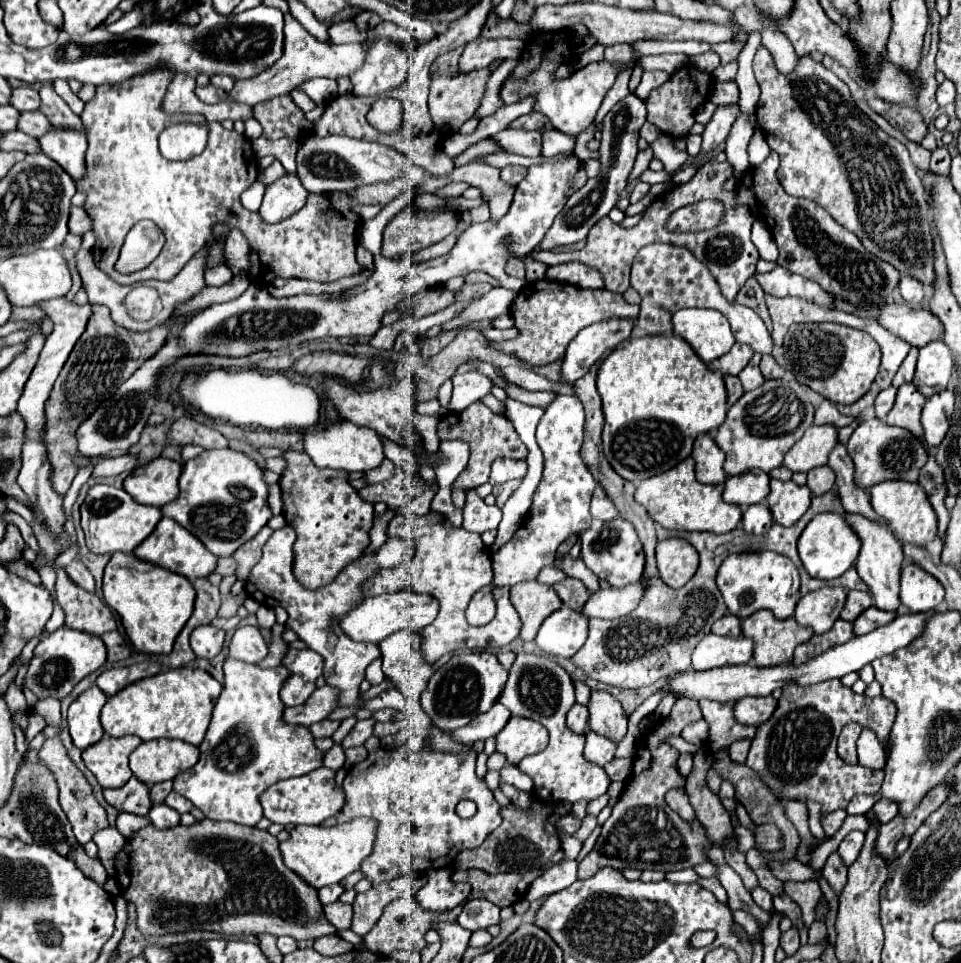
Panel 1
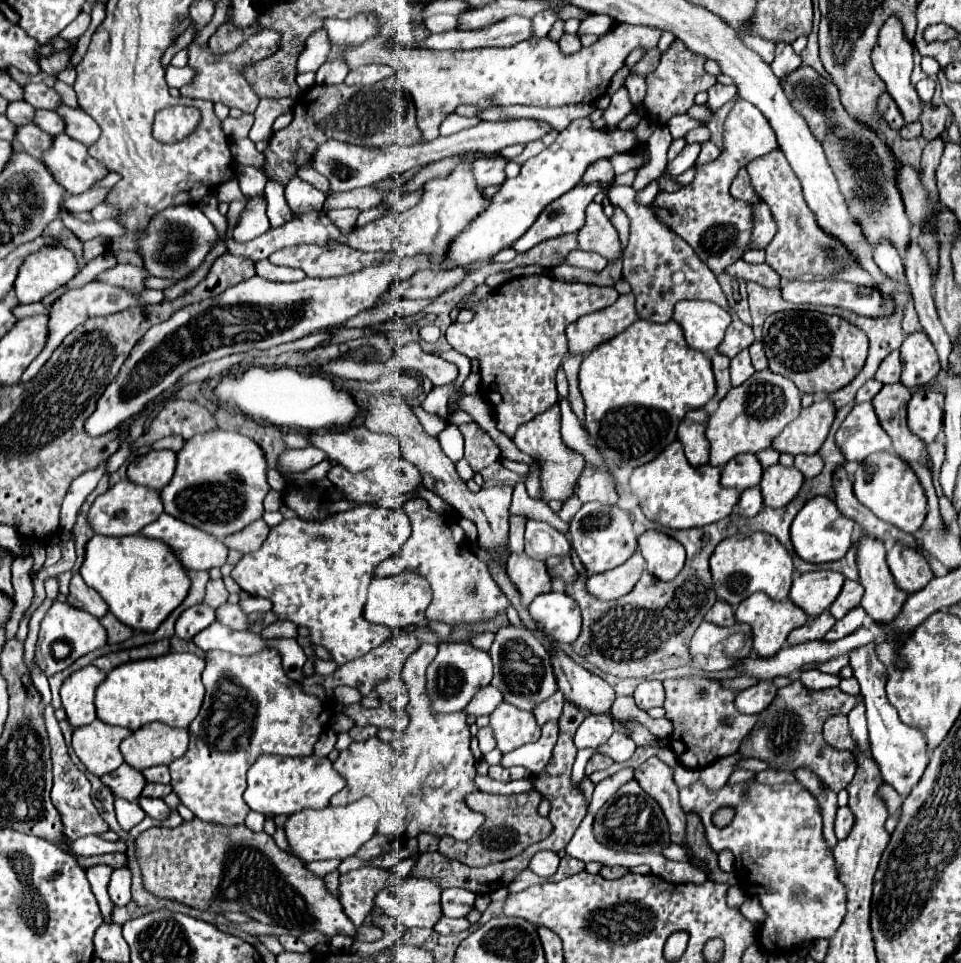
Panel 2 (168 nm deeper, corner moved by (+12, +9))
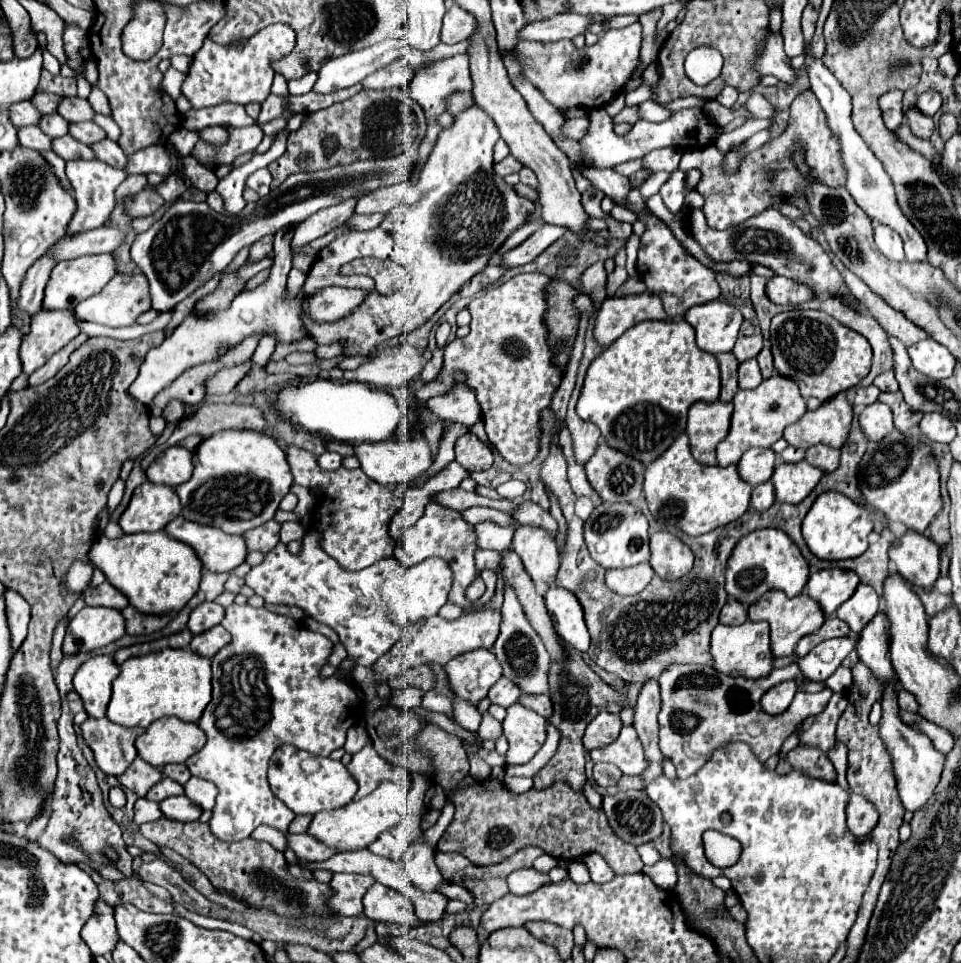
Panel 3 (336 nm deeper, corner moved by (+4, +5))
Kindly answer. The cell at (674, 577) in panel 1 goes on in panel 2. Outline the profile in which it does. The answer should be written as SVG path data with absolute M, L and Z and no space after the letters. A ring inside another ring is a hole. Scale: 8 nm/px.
M644 531L638 537L638 549L646 559L646 569L662 581L672 581L684 567L686 553L676 539L662 531Z

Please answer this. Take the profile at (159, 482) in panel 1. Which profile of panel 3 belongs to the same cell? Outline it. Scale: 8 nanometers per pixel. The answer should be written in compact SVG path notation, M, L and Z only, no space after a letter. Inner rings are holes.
M172 445L152 461L152 465L146 471L146 477L152 483L178 487L192 475L192 471L192 451L180 445Z

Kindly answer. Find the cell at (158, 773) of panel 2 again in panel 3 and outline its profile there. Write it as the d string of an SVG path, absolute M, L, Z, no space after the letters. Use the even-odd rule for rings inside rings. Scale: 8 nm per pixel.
M170 763L166 767L162 767L164 771L164 777L170 777L170 779L176 779L180 785L184 785L192 775L188 771L188 767L184 763Z

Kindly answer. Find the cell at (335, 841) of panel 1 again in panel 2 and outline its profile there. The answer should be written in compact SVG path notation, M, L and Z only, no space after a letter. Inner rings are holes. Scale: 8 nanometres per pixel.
M362 797L344 807L326 807L320 811L308 809L288 817L284 831L288 839L288 847L294 857L304 863L324 861L324 859L346 859L354 855L376 831L376 823L380 819L380 809L370 797Z

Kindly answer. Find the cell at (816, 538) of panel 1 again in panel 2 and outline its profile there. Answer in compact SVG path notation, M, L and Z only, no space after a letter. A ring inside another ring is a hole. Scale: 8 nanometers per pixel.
M820 495L810 499L798 511L790 529L790 537L794 543L794 551L798 553L800 559L808 563L830 563L842 559L846 551L852 547L852 531L854 531L854 521L844 517L832 499Z

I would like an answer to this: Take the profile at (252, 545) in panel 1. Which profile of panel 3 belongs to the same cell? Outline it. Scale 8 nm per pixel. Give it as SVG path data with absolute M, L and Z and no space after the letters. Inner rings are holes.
M268 521L268 523L264 523L264 527L256 527L248 533L244 533L244 539L246 539L246 545L250 551L268 553L280 541L280 523Z

